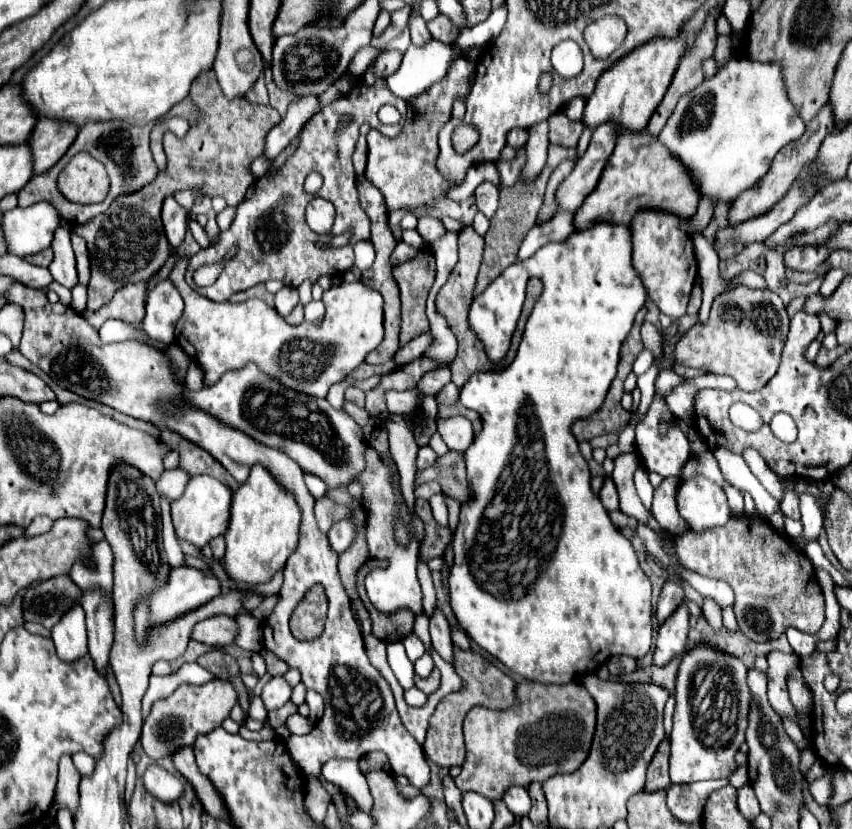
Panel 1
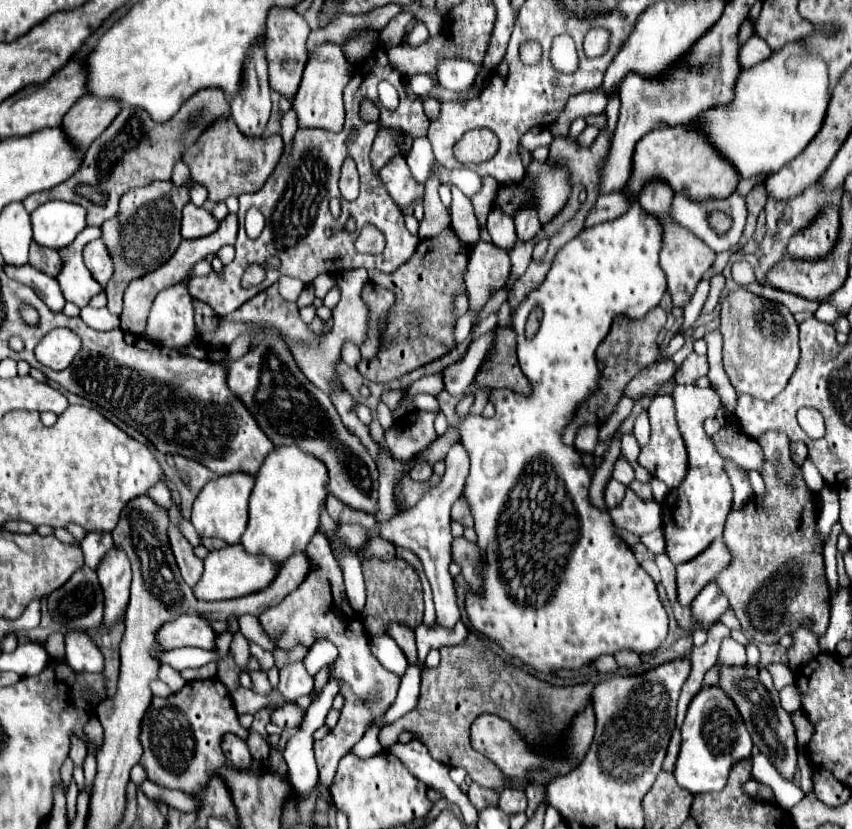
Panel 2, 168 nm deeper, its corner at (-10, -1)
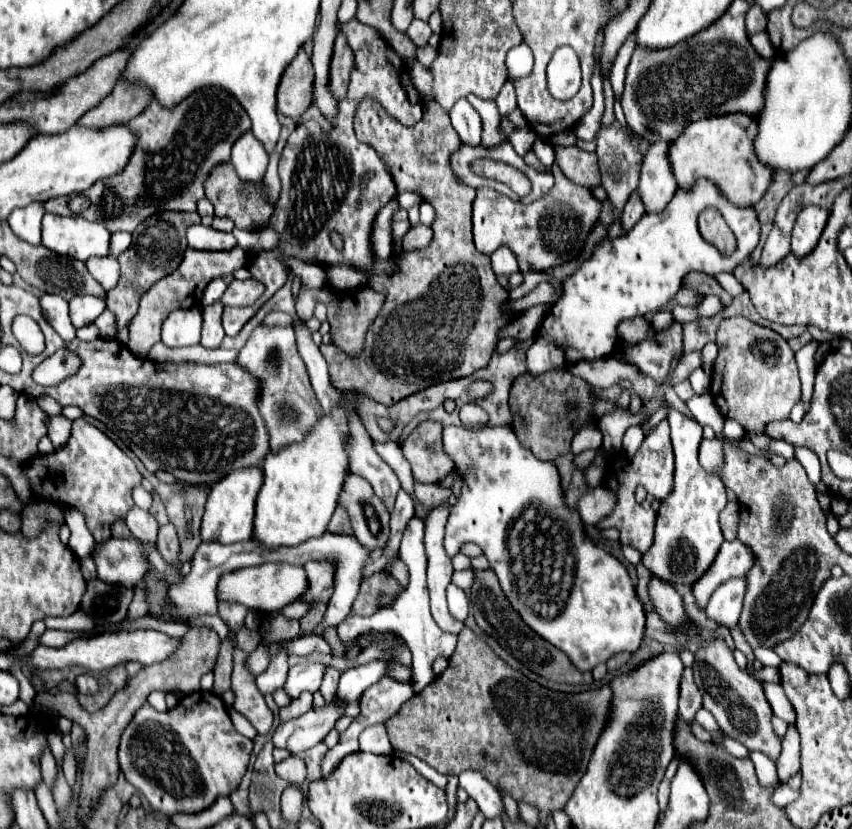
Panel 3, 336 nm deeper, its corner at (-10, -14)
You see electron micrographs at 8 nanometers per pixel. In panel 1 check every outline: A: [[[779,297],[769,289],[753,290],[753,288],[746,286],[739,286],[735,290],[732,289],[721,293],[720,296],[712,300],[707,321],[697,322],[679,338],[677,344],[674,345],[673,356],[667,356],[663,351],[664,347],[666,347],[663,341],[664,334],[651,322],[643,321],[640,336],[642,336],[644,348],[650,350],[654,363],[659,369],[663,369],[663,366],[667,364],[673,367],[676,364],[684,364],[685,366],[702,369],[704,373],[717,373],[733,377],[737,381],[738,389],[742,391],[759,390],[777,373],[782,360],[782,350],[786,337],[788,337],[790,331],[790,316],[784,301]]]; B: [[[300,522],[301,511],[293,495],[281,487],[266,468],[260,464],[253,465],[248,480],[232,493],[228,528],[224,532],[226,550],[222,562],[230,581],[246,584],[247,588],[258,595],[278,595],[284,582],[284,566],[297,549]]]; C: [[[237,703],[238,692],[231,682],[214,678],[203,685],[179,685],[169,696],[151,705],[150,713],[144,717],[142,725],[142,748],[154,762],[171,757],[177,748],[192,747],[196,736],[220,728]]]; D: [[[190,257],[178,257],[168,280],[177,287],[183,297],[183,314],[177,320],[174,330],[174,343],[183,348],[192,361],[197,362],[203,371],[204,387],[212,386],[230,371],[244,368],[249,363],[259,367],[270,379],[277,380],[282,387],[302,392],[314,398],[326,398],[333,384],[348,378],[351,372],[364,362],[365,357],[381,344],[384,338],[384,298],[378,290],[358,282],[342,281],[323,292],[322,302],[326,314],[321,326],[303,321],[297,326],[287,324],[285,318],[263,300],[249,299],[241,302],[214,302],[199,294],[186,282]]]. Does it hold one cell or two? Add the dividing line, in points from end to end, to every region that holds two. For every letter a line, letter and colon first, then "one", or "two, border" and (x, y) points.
A: one
B: two, border (281, 571), (279, 570), (262, 585), (251, 588)
C: one
D: one

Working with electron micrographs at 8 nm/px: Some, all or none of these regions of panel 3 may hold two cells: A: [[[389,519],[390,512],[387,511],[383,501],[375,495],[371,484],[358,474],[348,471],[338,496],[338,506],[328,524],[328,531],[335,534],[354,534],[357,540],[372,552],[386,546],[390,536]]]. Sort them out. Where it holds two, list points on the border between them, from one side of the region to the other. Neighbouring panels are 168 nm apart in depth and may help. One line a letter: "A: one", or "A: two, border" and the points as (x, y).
A: two, border (338, 505), (341, 504), (345, 508), (353, 533)

